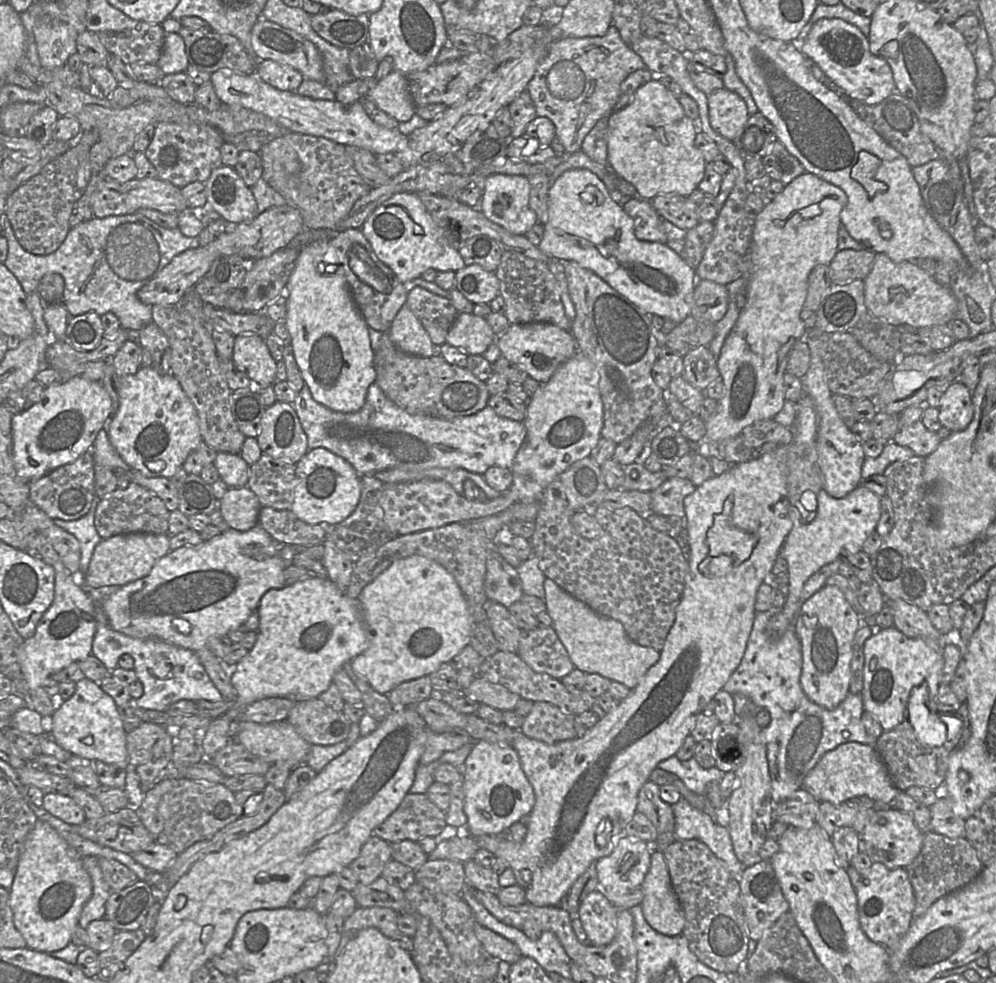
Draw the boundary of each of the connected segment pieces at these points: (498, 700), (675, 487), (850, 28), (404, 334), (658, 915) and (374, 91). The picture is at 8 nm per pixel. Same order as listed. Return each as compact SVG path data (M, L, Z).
M479 675L466 688L461 689L472 700L500 711L513 710L521 697L501 684L492 683Z
M667 478L651 492L651 511L663 516L685 517L684 498L695 489L690 479Z
M837 18L820 19L810 29L804 27L796 43L806 59L812 59L821 68L827 79L836 87L835 91L848 100L876 105L896 91L891 67L885 60L870 52L868 37L853 24Z
M403 306L396 315L388 336L392 343L406 354L416 357L431 357L437 354L437 346L407 306Z
M662 851L652 852L650 868L641 886L644 895L641 906L647 923L661 934L681 935L685 913L673 889Z
M392 71L379 80L366 94L378 110L385 112L399 123L410 120L416 111L408 89L406 76Z

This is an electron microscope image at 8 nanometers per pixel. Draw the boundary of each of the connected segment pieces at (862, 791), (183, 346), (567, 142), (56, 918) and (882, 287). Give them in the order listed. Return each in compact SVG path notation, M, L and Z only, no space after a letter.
M847 742L825 753L805 776L802 788L819 802L827 801L834 804L866 796L878 805L888 805L894 801L898 792L875 746L859 742Z
M153 305L152 322L168 338L171 375L177 379L185 394L194 405L204 443L217 452L239 454L246 437L239 430L230 405L230 396L233 391L229 388L220 367L220 359L211 337L211 332L216 330L210 330L204 323L201 323L186 312L180 312L174 305Z
M610 25L604 36L567 37L552 42L548 54L540 61L529 81L526 92L533 101L537 117L552 121L555 126L555 138L563 145L564 153L572 154L581 149L585 136L596 123L614 111L623 80L640 69L646 69L641 57L623 42L618 29Z
M38 819L24 842L15 868L14 881L9 890L13 922L26 941L27 947L50 953L65 948L71 942L80 913L92 894L92 880L83 866L82 857L54 828Z
M876 253L869 274L864 278L867 311L891 325L922 327L948 324L956 318L958 303L953 293L913 261L894 262L886 254Z

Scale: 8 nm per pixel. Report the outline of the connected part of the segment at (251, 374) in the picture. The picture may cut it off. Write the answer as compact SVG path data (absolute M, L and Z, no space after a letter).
M239 334L235 336L231 360L240 371L252 380L253 385L265 388L277 382L277 363L271 356L264 339L257 334Z

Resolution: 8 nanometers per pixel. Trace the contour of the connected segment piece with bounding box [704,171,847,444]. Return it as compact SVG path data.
M806 171L785 185L757 215L746 303L716 360L724 394L714 414L704 420L707 443L737 437L748 425L772 419L783 408L788 353L805 333L801 311L808 277L817 265L830 264L839 251L840 213L846 204L847 195L841 188Z

